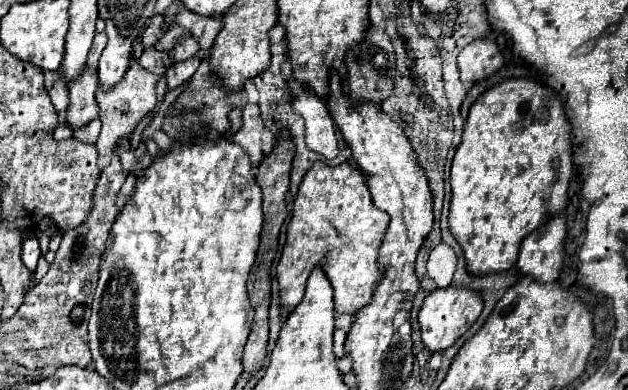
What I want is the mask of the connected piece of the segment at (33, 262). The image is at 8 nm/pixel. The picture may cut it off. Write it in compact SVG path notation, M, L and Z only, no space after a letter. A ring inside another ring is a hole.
M29 236L25 242L23 242L23 262L25 266L31 270L31 274L37 270L37 260L41 256L41 250L39 250L39 242L35 236Z

